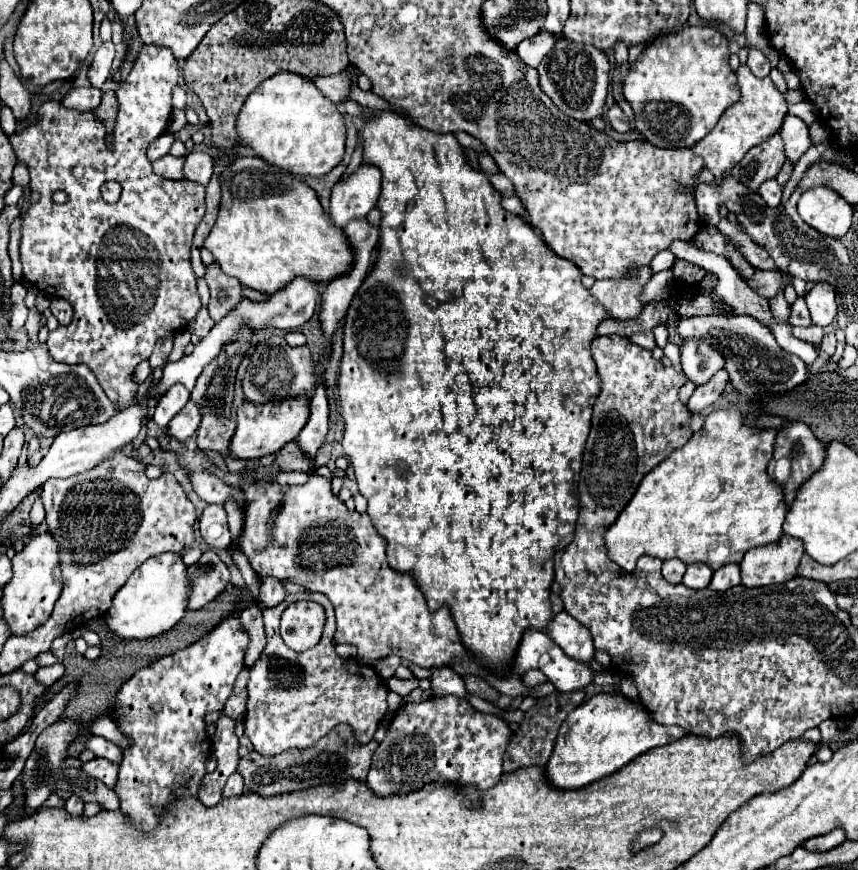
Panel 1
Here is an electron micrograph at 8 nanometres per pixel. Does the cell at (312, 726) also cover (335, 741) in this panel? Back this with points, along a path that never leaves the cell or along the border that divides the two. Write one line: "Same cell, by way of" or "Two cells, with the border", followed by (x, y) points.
Two cells, with the border (298, 750), (310, 748), (310, 746), (326, 737), (326, 734), (329, 734), (339, 725), (351, 726), (357, 741), (363, 744)

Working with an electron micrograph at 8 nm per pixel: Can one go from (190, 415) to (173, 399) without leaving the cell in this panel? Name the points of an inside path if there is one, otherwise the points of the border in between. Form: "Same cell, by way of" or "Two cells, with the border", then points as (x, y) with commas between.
Two cells, with the border (166, 428), (170, 420), (191, 399)

